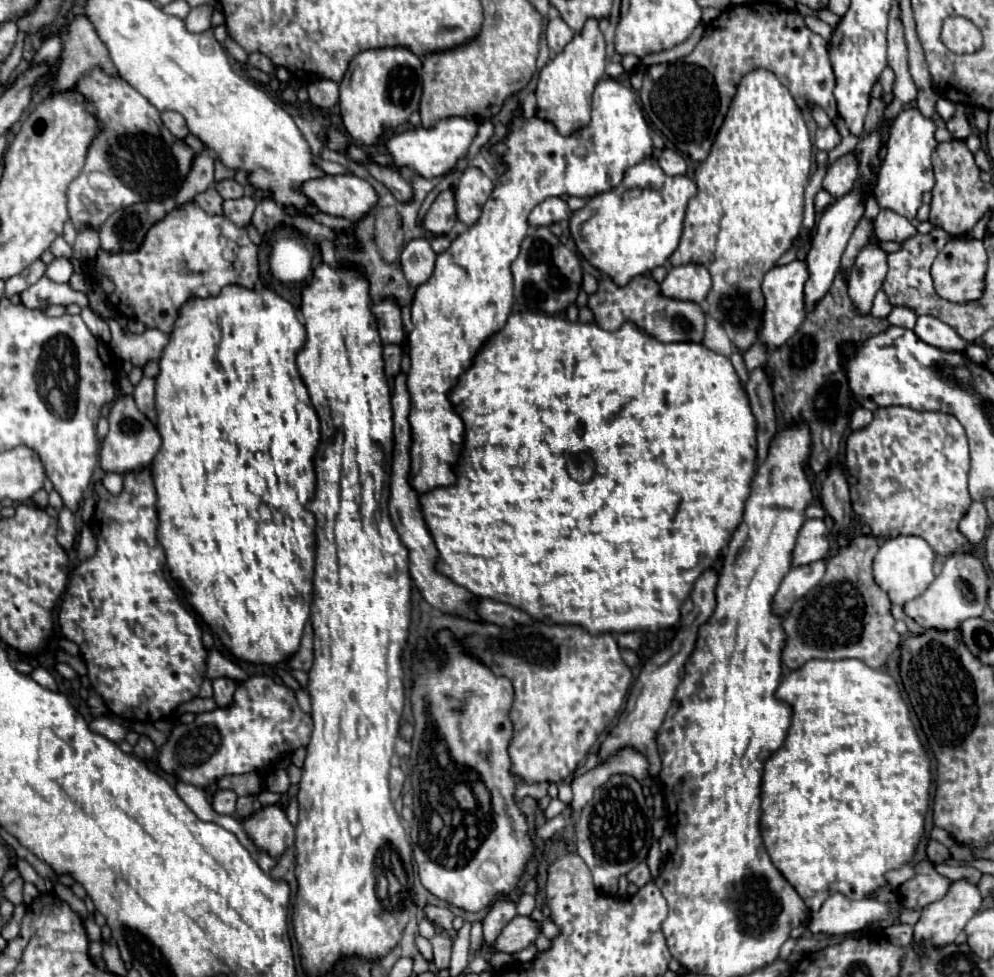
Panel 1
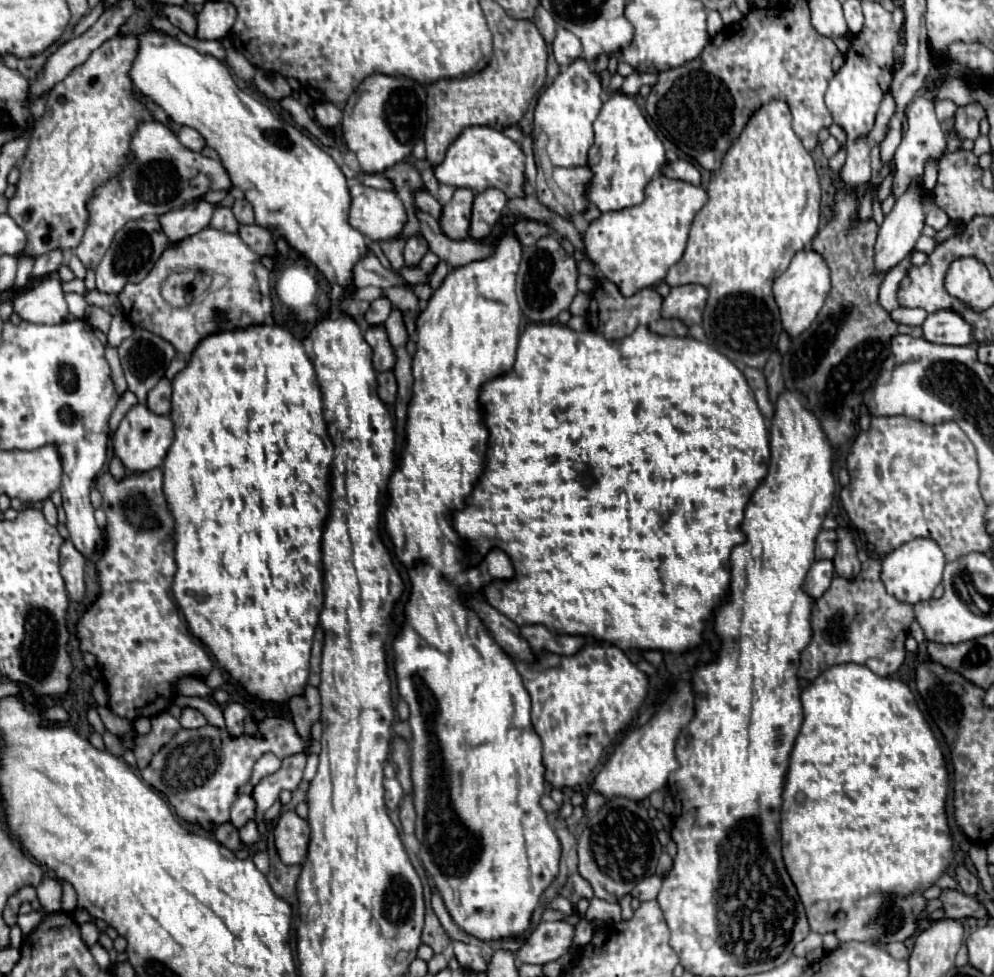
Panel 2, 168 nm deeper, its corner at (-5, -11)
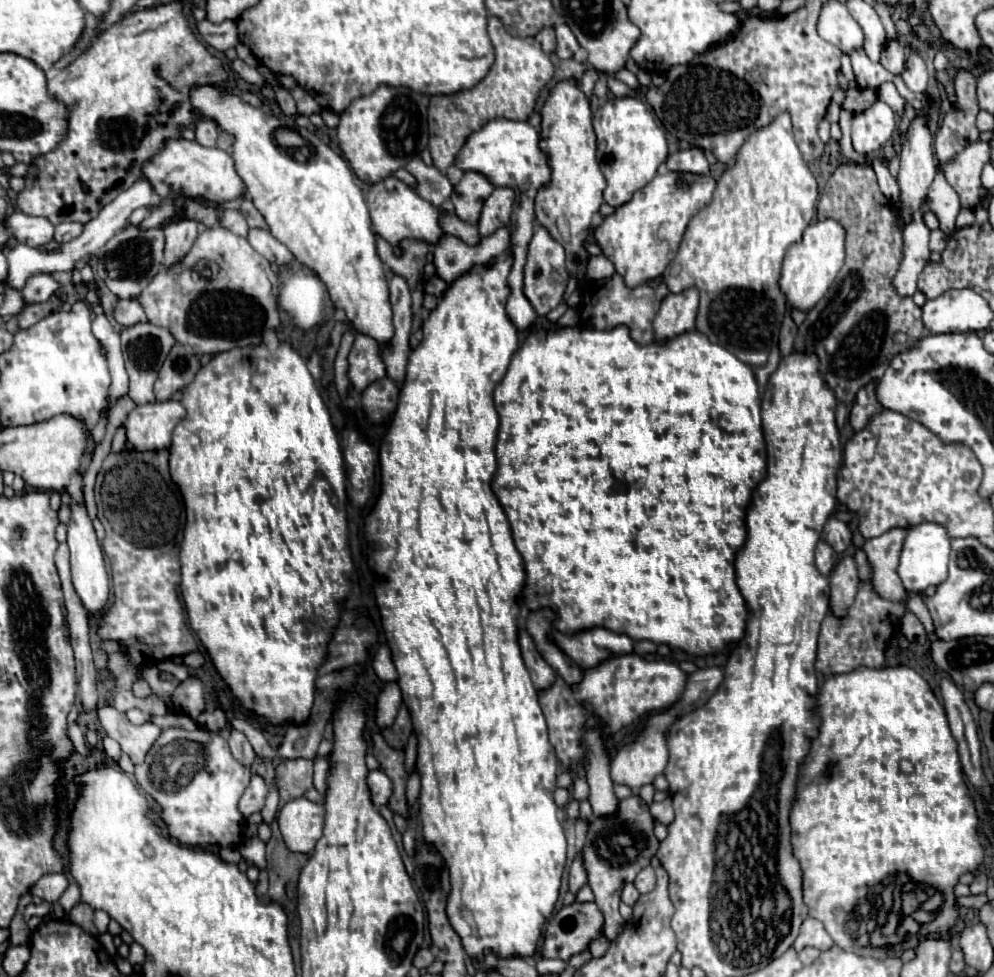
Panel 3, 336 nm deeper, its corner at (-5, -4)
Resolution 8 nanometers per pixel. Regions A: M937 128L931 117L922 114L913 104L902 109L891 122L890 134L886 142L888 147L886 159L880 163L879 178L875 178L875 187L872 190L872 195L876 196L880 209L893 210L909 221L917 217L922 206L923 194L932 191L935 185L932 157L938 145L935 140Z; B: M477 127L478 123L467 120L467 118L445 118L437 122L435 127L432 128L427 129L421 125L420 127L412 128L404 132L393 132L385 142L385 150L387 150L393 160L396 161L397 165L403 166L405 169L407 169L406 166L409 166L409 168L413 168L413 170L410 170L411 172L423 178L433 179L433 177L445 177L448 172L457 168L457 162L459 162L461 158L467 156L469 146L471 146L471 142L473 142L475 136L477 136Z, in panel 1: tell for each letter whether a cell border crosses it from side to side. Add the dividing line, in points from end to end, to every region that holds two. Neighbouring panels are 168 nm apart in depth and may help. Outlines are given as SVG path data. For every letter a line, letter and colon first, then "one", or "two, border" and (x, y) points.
A: one
B: one

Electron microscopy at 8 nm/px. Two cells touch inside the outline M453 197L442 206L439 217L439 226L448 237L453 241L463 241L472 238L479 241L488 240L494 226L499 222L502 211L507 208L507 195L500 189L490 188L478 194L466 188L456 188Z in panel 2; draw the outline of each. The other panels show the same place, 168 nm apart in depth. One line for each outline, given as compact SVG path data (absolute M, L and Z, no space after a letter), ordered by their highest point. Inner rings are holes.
M456 188L453 197L442 206L439 226L453 241L463 241L469 238L471 209L474 202L474 192L466 188Z
M490 188L474 196L474 202L471 209L471 219L469 227L469 238L486 241L494 226L499 222L502 211L507 208L507 195L500 189Z

